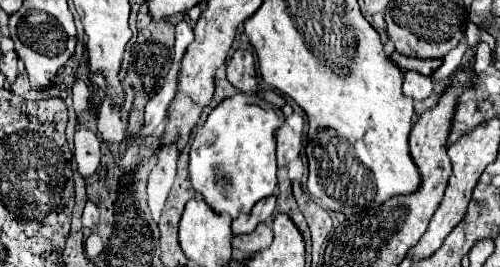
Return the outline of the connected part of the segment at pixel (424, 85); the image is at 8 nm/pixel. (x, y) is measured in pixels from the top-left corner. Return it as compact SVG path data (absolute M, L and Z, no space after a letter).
M404 71L404 93L414 101L422 101L426 95L432 93L432 89L434 83L430 77L416 71Z

